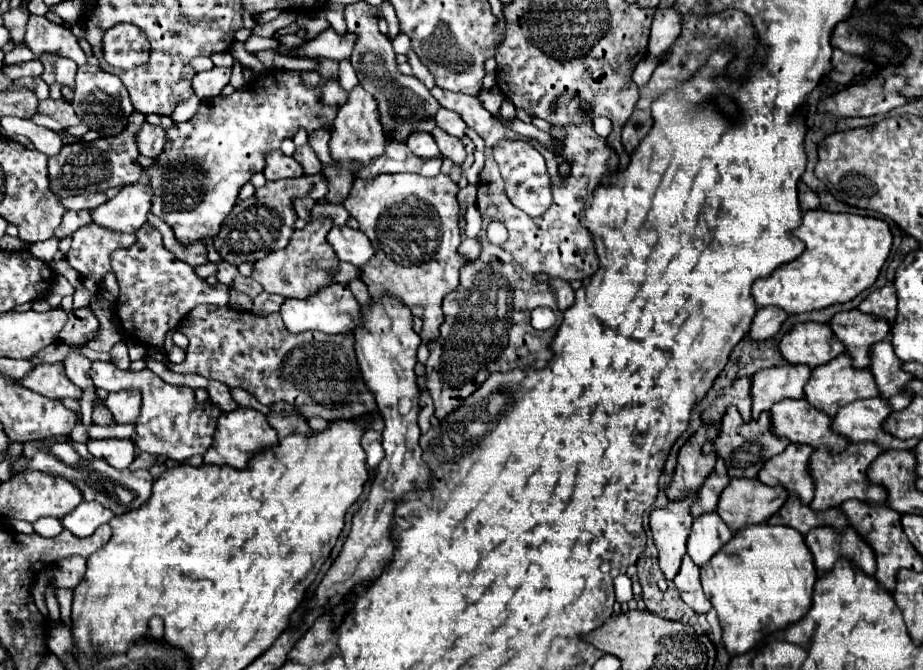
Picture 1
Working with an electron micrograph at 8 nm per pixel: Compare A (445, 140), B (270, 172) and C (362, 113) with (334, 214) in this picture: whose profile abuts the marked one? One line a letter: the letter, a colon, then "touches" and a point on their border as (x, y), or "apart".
A: apart
B: apart
C: touches (330, 203)

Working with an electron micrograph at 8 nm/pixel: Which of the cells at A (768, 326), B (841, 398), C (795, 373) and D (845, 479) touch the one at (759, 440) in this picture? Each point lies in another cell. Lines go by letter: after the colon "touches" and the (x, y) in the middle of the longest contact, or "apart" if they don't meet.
A: apart
B: apart
C: touches (760, 414)
D: apart

